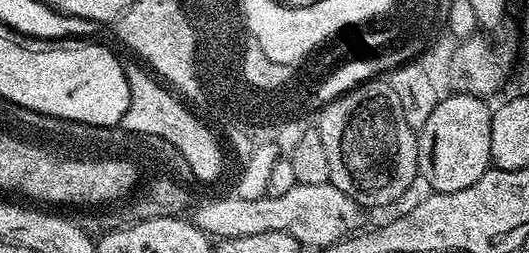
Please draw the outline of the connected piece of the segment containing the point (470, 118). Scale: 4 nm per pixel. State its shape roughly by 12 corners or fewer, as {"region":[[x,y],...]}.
{"region":[[441,96],[416,138],[434,193],[492,165],[489,102]]}

